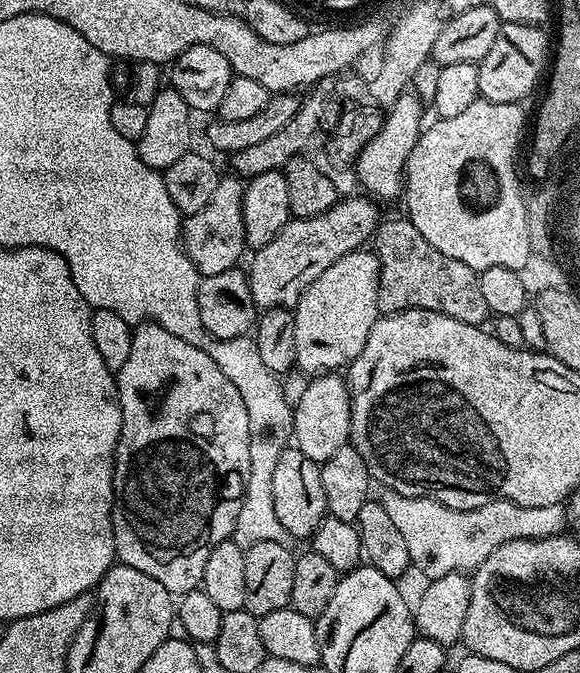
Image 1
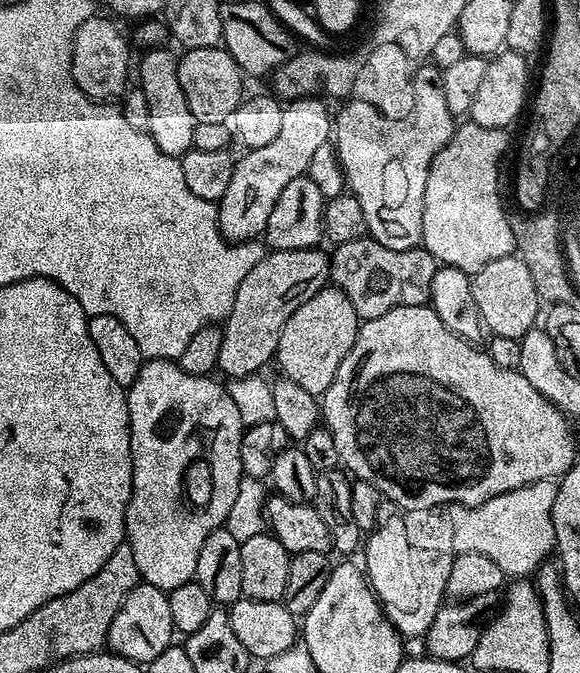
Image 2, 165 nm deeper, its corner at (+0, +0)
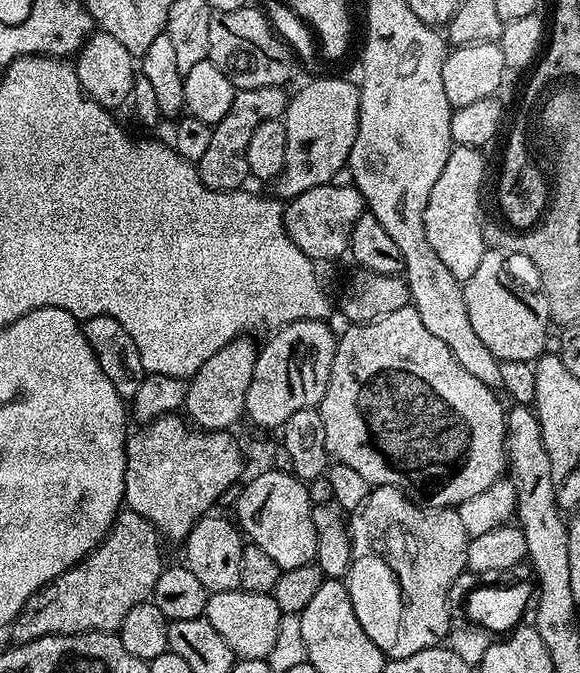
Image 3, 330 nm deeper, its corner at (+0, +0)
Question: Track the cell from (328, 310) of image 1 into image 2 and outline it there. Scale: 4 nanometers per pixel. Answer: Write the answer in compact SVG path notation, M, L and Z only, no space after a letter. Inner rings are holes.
M335 286L324 287L318 294L314 294L314 298L302 302L302 306L298 306L294 314L290 314L290 322L282 326L274 357L275 367L280 367L279 371L286 378L290 378L290 382L298 382L302 390L317 398L323 397L330 382L334 382L334 374L338 374L338 366L342 366L346 354L350 354L356 336L360 333L361 323L360 315L354 310L354 306L350 306L350 298L346 298L343 290Z

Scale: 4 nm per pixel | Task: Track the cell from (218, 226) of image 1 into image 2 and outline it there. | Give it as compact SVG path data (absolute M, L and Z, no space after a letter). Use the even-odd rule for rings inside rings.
M320 98L291 101L282 114L278 138L267 146L247 149L243 153L245 156L233 163L230 186L226 186L226 194L222 194L216 210L220 234L225 240L244 244L247 240L259 241L263 237L274 202L278 202L284 187L309 171L312 159L333 135L334 116L324 104L327 103Z

